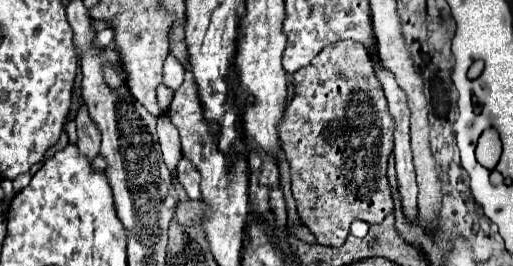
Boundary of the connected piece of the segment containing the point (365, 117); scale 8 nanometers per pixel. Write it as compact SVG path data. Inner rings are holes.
M343 40L323 48L313 64L293 74L293 84L295 96L279 124L279 140L291 164L293 198L301 222L317 238L317 244L339 248L347 240L351 220L361 218L369 224L379 224L393 212L391 186L385 176L387 160L393 152L393 118L381 82L373 72L369 52L359 42Z

